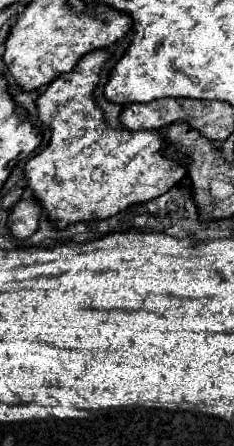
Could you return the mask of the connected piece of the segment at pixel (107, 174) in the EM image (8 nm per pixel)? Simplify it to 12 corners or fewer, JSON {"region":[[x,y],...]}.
{"region":[[107,52],[37,98],[51,140],[27,188],[59,228],[149,202],[185,176],[159,130],[107,126]]}

